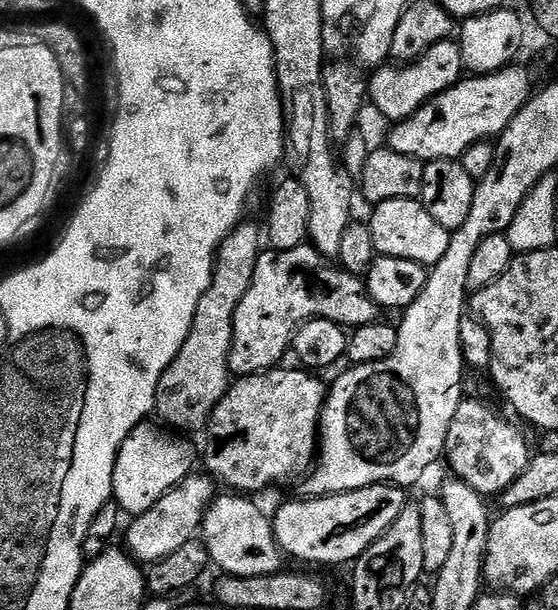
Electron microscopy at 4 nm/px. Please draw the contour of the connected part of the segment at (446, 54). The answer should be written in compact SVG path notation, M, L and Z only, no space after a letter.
M449 39L442 43L434 43L426 55L417 61L407 63L385 63L375 70L376 74L368 77L368 95L370 104L378 107L386 119L395 123L404 121L418 107L422 107L431 97L437 97L454 87L465 76L466 70L462 63L462 51L455 40Z

